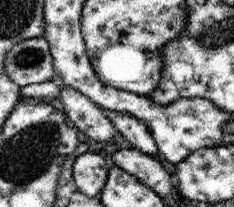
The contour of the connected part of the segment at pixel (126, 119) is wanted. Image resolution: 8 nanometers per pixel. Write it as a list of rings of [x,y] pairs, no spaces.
[[[103,108],[103,112],[111,120],[118,133],[126,137],[133,148],[164,162],[163,156],[159,155],[159,148],[156,147],[154,135],[151,134],[151,128],[144,122],[130,114],[121,114],[106,108]]]

